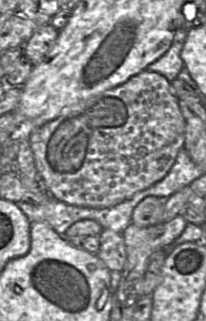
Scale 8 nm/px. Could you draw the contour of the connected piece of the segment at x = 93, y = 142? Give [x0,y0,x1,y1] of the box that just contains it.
[29,70,186,208]

